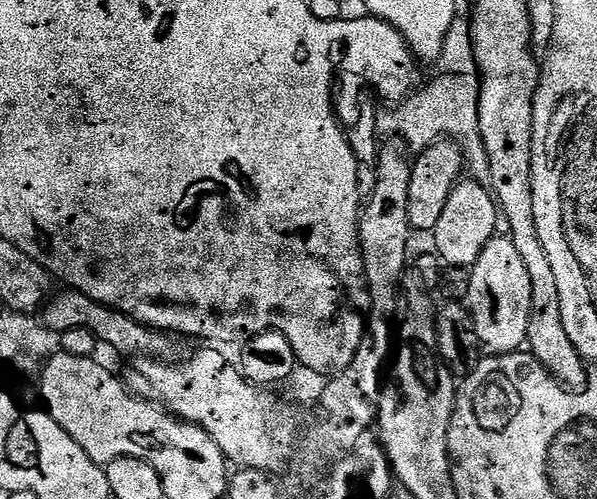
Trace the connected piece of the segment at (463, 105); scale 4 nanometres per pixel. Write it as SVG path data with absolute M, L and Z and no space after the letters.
M442 72L440 76L434 81L427 82L425 86L422 84L414 88L409 96L396 106L397 129L401 132L402 139L413 148L413 151L431 147L442 139L456 141L465 152L468 172L477 179L488 178L488 153L483 145L479 129L480 76L477 73L453 74L447 72Z

